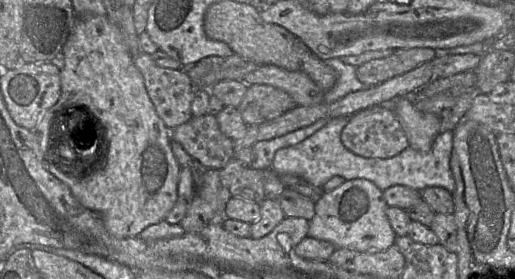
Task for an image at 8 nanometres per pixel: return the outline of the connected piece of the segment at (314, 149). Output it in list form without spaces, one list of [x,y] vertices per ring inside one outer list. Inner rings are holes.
[[[333,118],[325,127],[302,142],[279,149],[274,155],[270,169],[278,176],[285,174],[299,176],[317,188],[322,188],[332,177],[339,176],[344,180],[367,179],[381,191],[395,185],[402,185],[420,192],[427,187],[442,187],[451,194],[454,192],[455,183],[450,169],[452,131],[439,133],[429,152],[422,153],[407,147],[392,158],[368,159],[348,151],[341,142],[341,132],[349,118]]]

